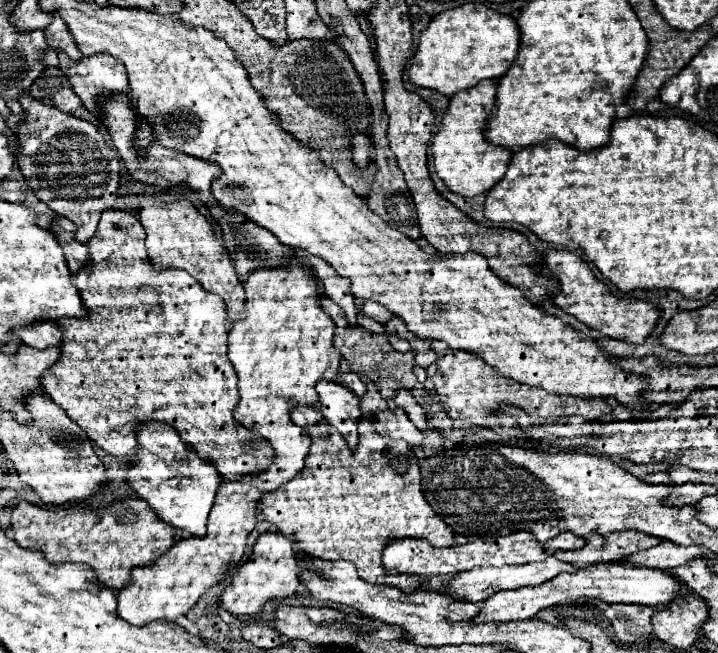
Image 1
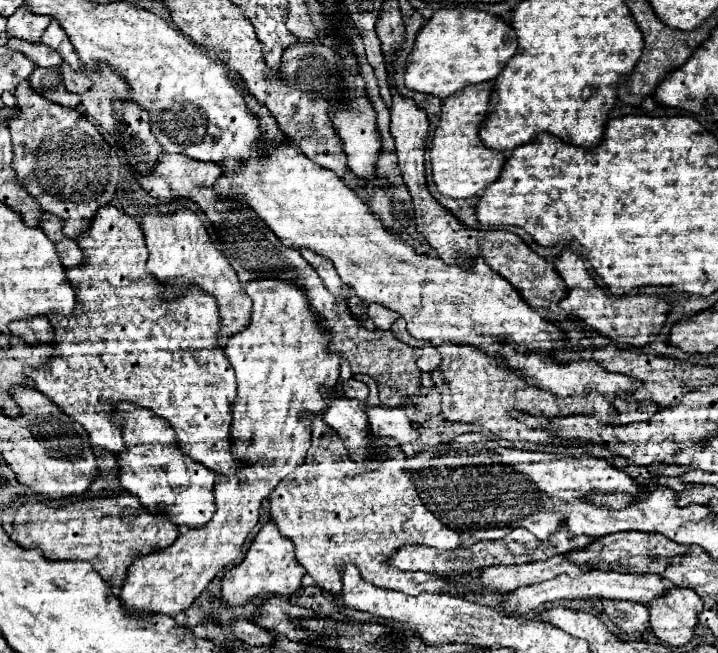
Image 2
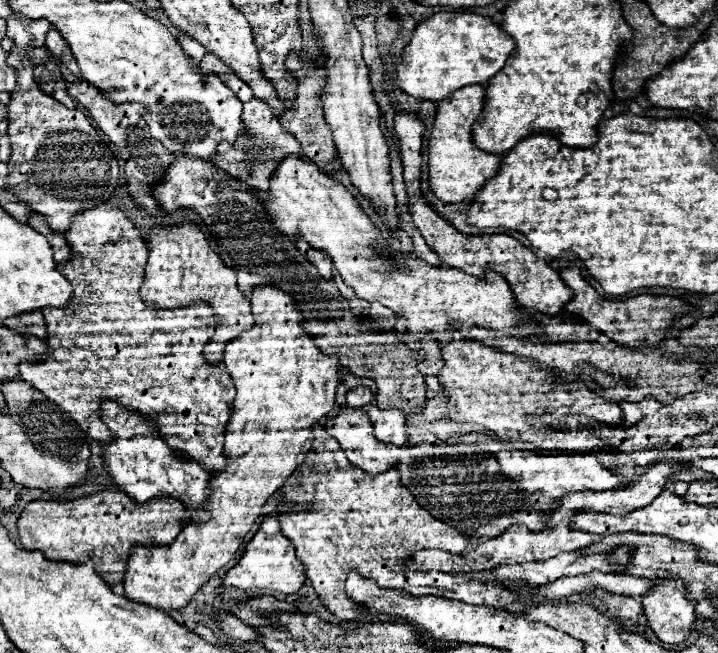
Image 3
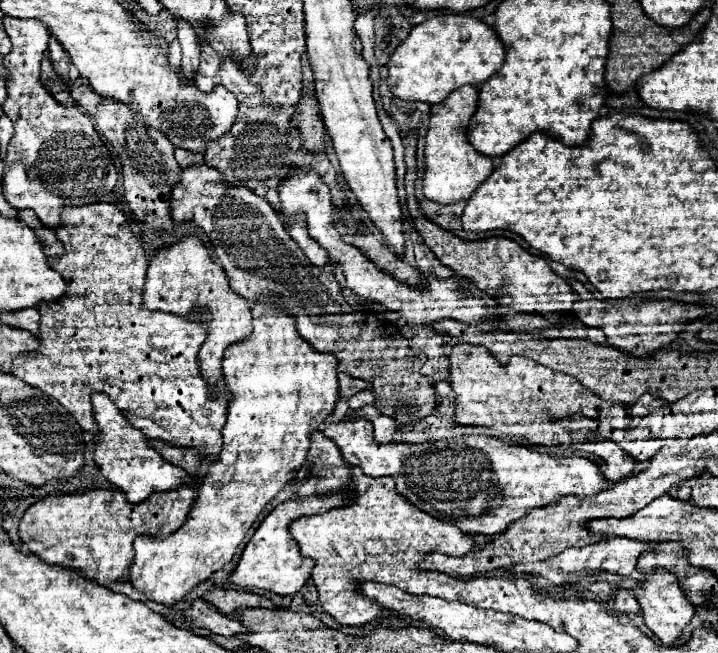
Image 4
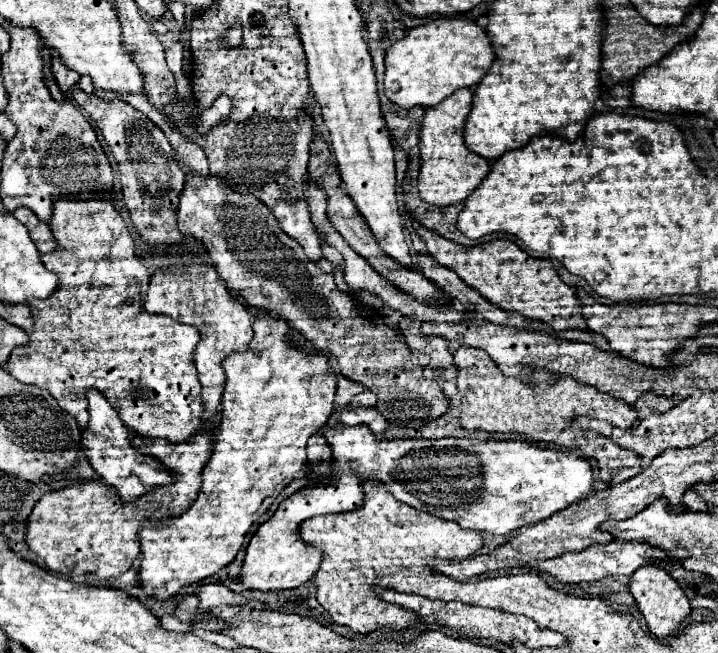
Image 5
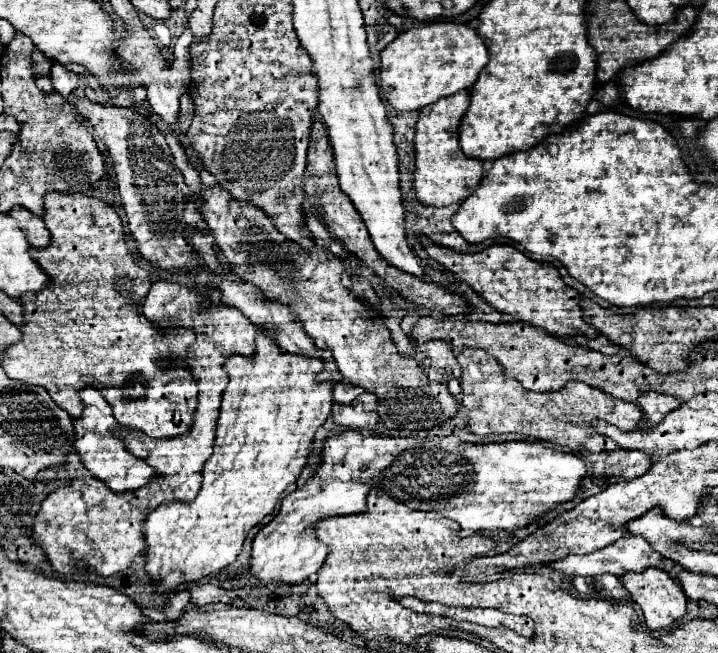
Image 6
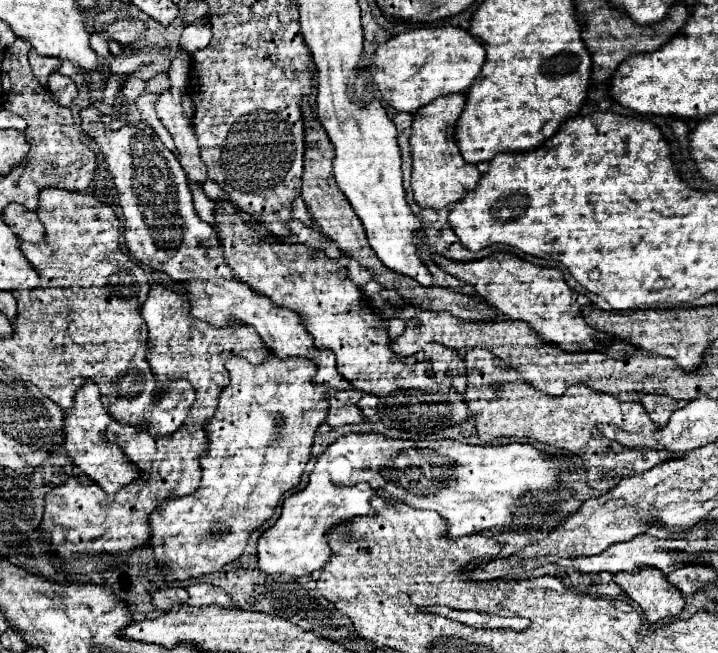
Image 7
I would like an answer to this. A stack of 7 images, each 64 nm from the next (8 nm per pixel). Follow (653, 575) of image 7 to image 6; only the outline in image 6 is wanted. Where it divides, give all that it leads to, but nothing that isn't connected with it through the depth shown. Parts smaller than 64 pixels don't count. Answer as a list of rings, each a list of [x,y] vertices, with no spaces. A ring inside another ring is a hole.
[[[646,568],[640,574],[634,572],[624,572],[624,576],[620,576],[622,586],[630,592],[632,600],[642,608],[644,612],[644,620],[646,624],[650,624],[650,630],[664,630],[670,628],[678,618],[682,618],[686,614],[686,596],[682,592],[682,588],[678,586],[678,582],[674,582],[670,578],[670,574],[666,574],[660,568]]]

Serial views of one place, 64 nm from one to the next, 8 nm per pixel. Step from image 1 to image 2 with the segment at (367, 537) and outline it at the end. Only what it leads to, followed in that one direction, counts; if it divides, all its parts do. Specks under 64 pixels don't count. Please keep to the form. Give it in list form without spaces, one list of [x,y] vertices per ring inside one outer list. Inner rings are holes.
[[[322,414],[302,415],[307,416],[313,424],[312,443],[304,464],[285,477],[278,488],[272,492],[268,500],[268,510],[274,520],[274,524],[280,528],[280,534],[284,534],[288,540],[296,546],[296,558],[306,568],[306,572],[312,576],[314,586],[330,592],[340,594],[342,590],[342,570],[346,564],[354,564],[368,582],[374,586],[390,588],[390,590],[402,590],[406,594],[422,594],[422,592],[446,592],[446,594],[458,594],[466,596],[472,590],[464,584],[454,584],[446,576],[440,574],[424,574],[424,572],[400,572],[398,568],[392,568],[388,564],[392,552],[402,548],[404,544],[424,544],[440,550],[456,550],[460,548],[462,540],[460,534],[444,526],[418,498],[418,492],[410,480],[410,472],[402,470],[400,464],[392,466],[390,462],[382,460],[382,468],[368,472],[362,464],[350,460],[342,440],[322,419]]]

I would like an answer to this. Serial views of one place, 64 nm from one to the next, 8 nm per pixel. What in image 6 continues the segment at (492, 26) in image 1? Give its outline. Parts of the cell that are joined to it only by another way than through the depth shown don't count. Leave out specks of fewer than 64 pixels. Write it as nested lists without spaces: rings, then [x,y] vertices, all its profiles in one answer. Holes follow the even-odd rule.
[[[458,22],[420,24],[398,34],[380,52],[382,92],[394,110],[420,110],[458,90],[470,90],[486,64],[488,48],[474,28]]]

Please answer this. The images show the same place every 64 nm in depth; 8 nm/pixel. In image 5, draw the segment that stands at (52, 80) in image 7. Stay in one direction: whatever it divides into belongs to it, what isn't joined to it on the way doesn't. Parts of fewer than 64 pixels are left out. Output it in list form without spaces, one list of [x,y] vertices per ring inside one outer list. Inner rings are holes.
[[[54,54],[54,60],[52,60],[52,74],[54,74],[56,84],[60,86],[60,90],[64,94],[70,92],[76,86],[76,82],[80,80],[80,74],[74,72],[74,70],[70,70],[70,68],[66,68],[64,64],[60,64],[60,58],[56,54]]]

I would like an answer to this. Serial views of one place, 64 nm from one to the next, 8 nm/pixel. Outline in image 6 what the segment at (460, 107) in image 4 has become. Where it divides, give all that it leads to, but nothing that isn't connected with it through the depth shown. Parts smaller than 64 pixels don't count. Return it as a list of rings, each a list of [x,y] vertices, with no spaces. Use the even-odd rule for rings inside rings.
[[[460,90],[448,98],[440,98],[438,104],[424,106],[416,122],[414,136],[414,154],[416,154],[416,172],[414,172],[414,192],[420,204],[424,206],[450,206],[454,202],[466,200],[480,184],[484,170],[482,162],[466,158],[458,142],[458,126],[462,114],[466,114],[470,96],[466,90]]]

